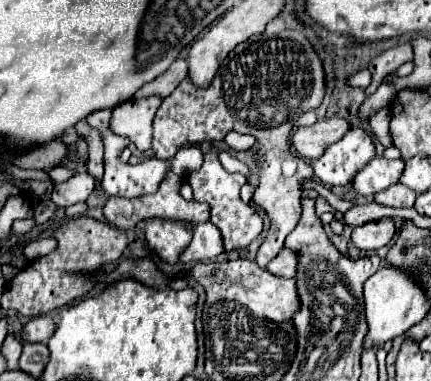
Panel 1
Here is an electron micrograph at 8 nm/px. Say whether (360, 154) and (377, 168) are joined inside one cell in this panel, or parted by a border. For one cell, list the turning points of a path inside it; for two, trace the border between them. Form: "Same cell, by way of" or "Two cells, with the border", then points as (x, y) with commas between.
Two cells, with the border (351, 186), (355, 176), (377, 156)

